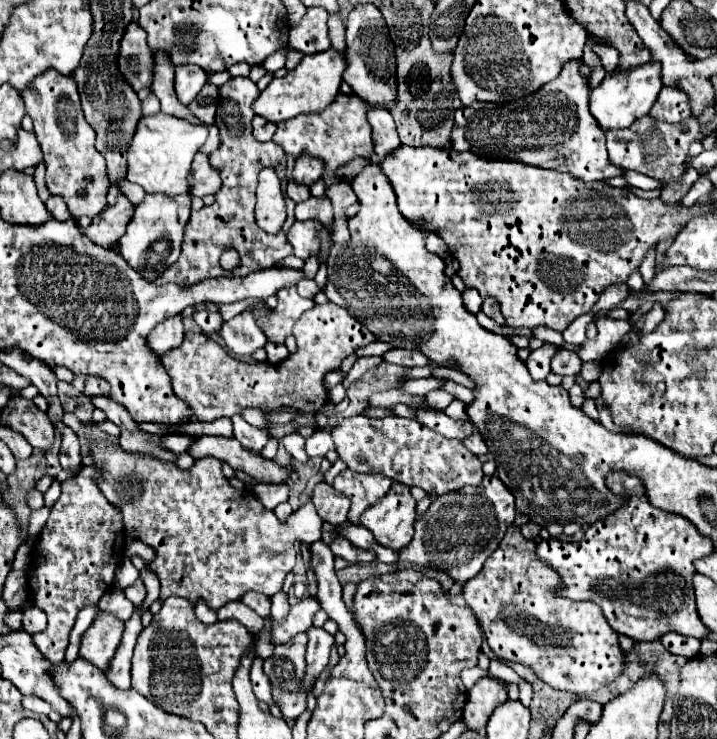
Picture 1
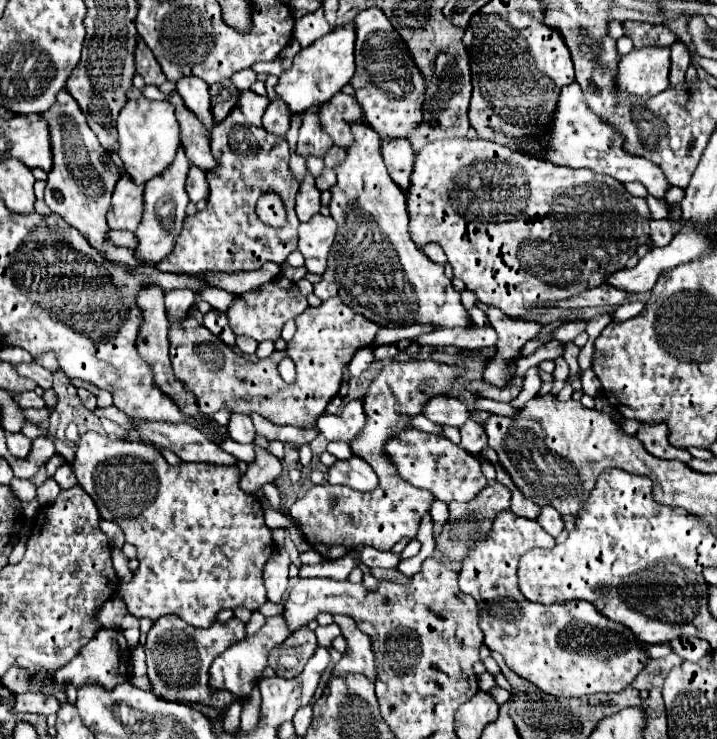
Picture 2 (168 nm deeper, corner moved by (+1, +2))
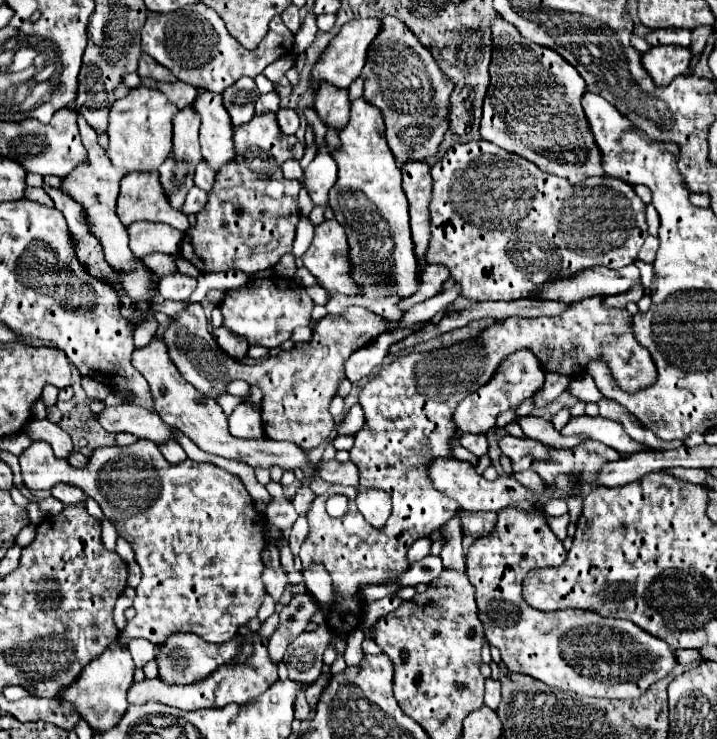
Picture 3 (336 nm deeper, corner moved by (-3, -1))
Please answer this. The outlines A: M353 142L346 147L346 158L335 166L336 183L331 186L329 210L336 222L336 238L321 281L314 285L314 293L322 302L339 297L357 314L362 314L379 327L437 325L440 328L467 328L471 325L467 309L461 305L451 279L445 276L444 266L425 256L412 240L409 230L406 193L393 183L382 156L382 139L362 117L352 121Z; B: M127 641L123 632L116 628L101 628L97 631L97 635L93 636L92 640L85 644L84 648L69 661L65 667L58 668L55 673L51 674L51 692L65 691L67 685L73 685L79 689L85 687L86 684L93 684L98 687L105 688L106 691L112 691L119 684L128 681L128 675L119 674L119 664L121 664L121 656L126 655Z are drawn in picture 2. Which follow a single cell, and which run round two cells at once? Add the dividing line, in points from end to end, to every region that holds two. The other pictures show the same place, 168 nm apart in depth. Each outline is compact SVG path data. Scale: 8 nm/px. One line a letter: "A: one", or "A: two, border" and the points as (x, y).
A: one
B: one

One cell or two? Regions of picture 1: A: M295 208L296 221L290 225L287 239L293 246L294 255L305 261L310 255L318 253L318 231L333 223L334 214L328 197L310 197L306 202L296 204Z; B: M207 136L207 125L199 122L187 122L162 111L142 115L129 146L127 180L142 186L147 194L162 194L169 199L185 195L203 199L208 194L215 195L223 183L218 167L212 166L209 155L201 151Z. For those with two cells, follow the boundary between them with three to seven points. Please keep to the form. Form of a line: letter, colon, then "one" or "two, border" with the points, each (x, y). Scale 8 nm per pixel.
A: two, border (296, 220), (315, 219), (323, 226)
B: two, border (200, 151), (192, 158), (191, 194)

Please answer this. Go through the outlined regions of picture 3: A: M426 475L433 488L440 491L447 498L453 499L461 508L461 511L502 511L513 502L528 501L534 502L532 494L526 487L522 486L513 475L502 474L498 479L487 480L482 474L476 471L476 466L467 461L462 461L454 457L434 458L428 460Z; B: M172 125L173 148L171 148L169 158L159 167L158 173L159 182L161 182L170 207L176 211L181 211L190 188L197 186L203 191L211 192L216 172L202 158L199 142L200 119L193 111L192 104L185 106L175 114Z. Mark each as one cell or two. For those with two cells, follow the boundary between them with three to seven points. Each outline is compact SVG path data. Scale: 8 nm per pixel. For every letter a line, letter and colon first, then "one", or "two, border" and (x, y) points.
A: one
B: two, border (202, 158), (194, 169), (194, 185)

